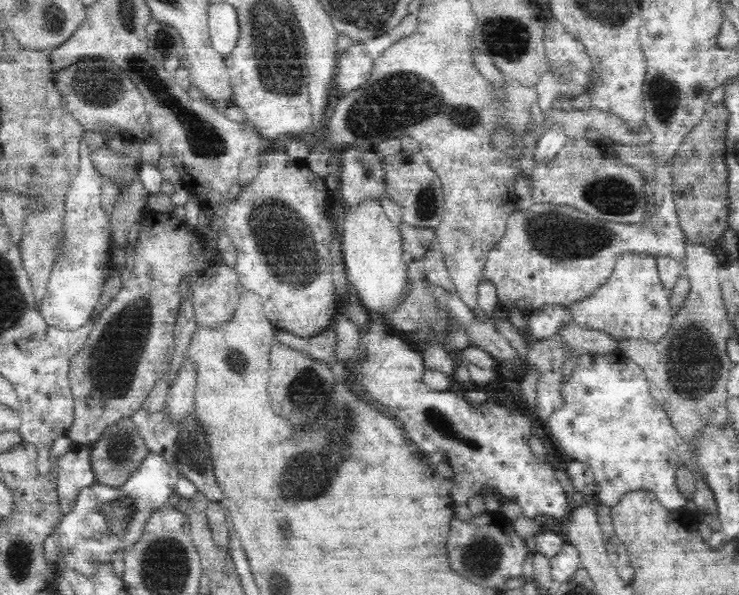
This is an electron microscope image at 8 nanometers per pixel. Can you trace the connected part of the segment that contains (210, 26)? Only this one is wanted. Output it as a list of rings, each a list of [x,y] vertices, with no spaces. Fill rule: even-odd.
[[[229,2],[209,3],[207,8],[207,29],[212,48],[221,56],[232,52],[238,38],[236,10]]]

